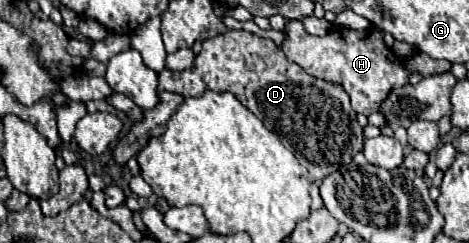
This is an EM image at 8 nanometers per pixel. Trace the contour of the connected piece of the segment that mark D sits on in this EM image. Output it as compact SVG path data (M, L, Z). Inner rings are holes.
M229 30L225 34L204 40L193 67L182 72L162 70L158 74L158 90L198 97L204 90L230 92L254 112L254 116L274 132L282 144L308 168L310 180L320 182L328 174L350 164L352 156L364 148L364 134L352 112L350 96L340 88L314 76L308 76L298 64L288 62L284 52L270 40L246 30ZM334 108L334 140L330 138L330 110Z

